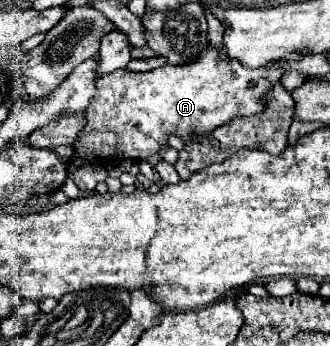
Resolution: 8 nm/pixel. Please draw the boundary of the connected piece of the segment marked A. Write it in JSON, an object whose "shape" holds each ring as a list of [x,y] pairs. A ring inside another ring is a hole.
{"shape":[[[211,46],[191,66],[167,64],[151,72],[119,68],[95,78],[99,92],[85,110],[87,124],[73,142],[73,148],[79,154],[99,160],[147,160],[167,146],[173,134],[185,142],[193,138],[201,142],[217,126],[237,116],[251,116],[265,110],[267,92],[279,82],[283,72],[283,68],[247,70]]]}

